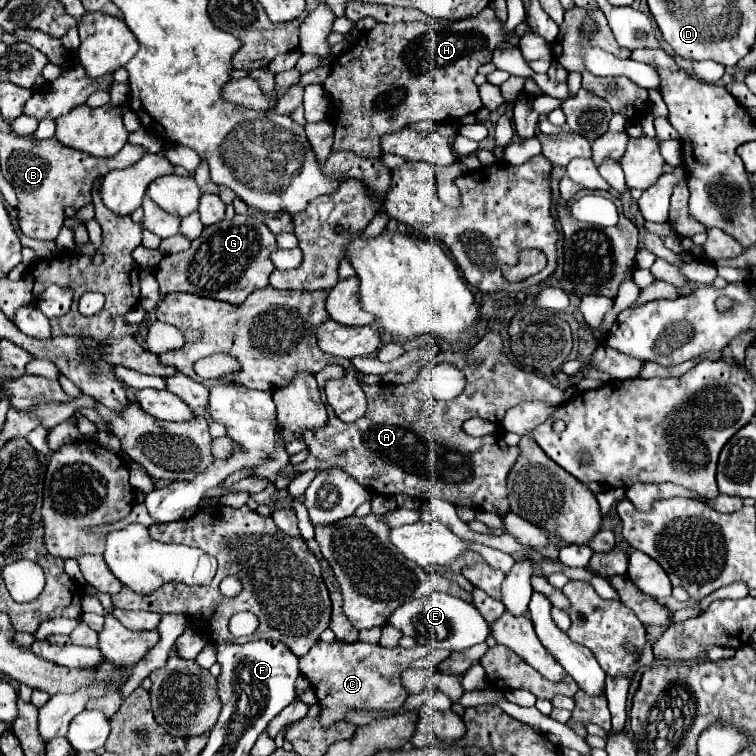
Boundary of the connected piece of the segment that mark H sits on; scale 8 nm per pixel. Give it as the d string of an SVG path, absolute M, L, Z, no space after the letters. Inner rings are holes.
M488 6L484 12L480 12L474 18L460 20L460 22L396 22L396 24L384 24L378 22L372 30L358 36L358 40L352 44L352 48L332 60L330 76L324 80L324 90L332 96L332 100L338 106L338 118L336 118L336 140L332 146L332 152L352 152L360 158L378 158L382 156L380 138L386 134L400 132L402 128L420 122L420 120L432 120L432 122L456 122L464 114L474 114L484 104L478 96L478 86L472 82L476 76L478 66L492 62L494 50L508 42L510 32L504 32L502 22L494 14L494 10Z

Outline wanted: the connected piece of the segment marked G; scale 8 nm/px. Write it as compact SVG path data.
M234 216L230 222L222 220L208 226L202 236L192 240L192 246L186 252L166 254L154 268L154 276L162 296L188 292L240 304L250 292L268 286L268 276L274 270L270 252L276 248L276 238L260 216Z

